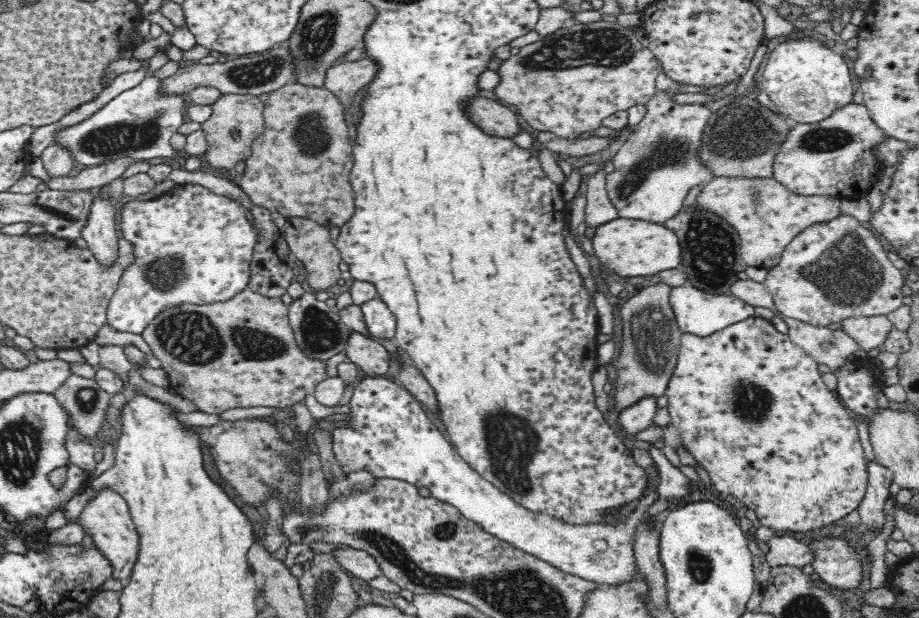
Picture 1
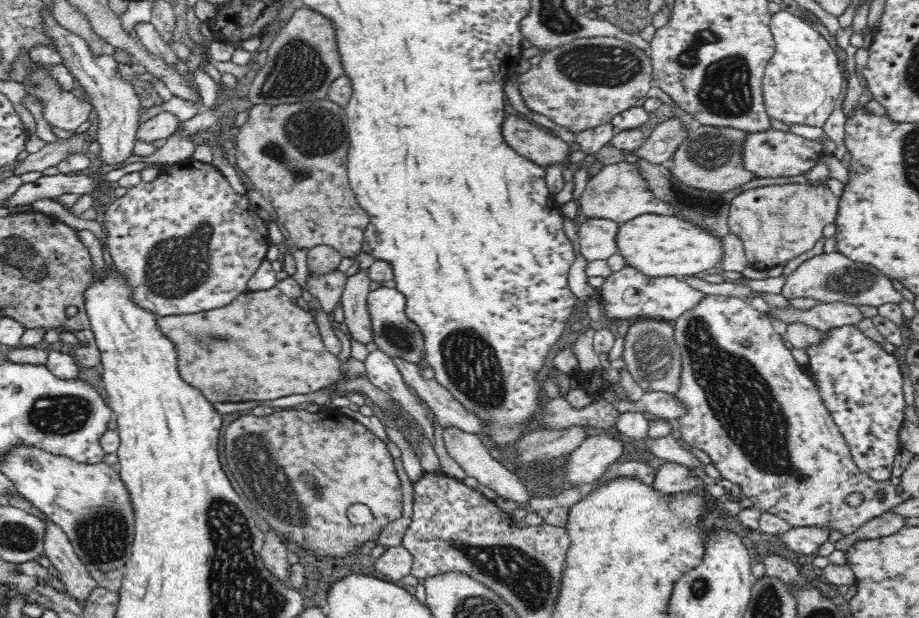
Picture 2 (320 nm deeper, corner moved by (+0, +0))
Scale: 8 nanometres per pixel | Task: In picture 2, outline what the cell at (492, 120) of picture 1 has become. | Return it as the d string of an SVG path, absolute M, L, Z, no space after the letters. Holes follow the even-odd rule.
M507 115L502 123L502 134L510 147L526 160L542 168L570 163L571 151L568 142L553 131L538 128L522 117Z

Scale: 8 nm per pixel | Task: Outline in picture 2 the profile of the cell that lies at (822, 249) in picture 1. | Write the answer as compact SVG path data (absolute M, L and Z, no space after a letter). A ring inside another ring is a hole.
M835 250L830 254L822 253L801 263L795 271L787 276L782 295L788 300L804 297L815 298L822 302L880 306L880 304L888 304L888 302L900 304L903 297L899 291L884 273L880 273L872 265L856 264Z

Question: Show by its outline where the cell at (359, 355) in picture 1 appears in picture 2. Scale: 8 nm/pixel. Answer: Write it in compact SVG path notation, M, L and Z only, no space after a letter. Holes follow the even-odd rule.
M359 268L347 276L347 282L341 296L345 321L352 338L362 344L372 342L371 318L367 309L367 297L370 295L372 278L369 268Z

